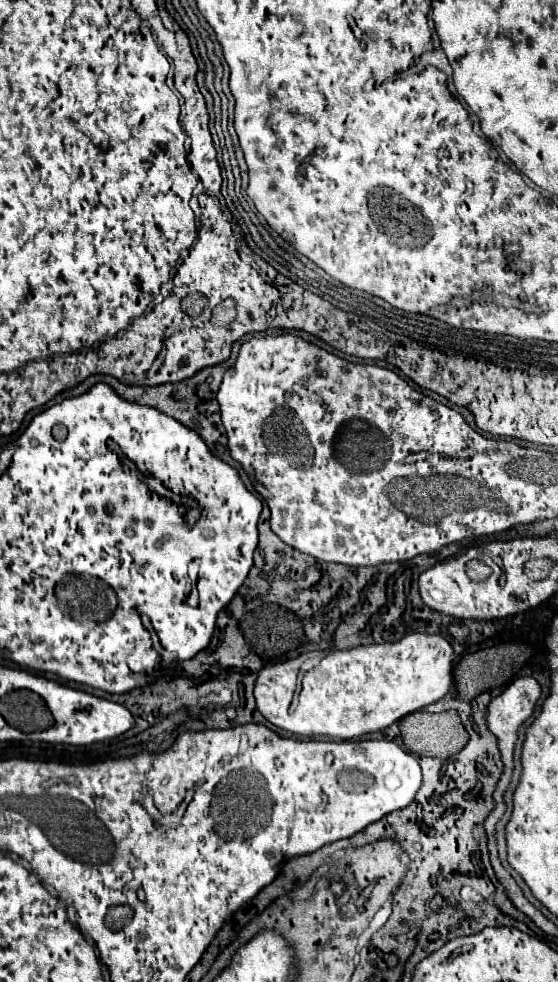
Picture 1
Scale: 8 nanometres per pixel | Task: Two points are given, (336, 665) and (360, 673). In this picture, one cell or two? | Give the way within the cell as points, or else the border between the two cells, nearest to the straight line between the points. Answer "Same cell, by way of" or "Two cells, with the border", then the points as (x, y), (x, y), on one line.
Same cell, by way of (353, 672)

